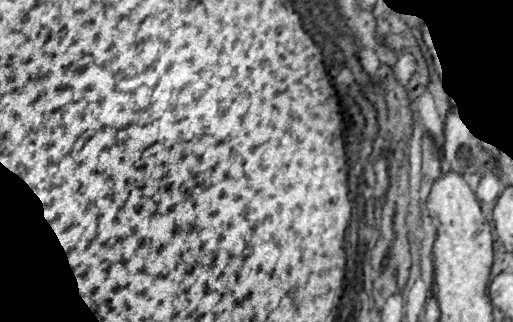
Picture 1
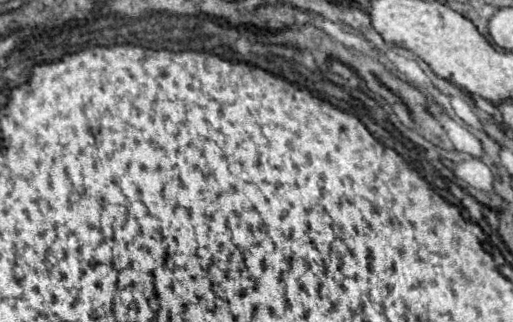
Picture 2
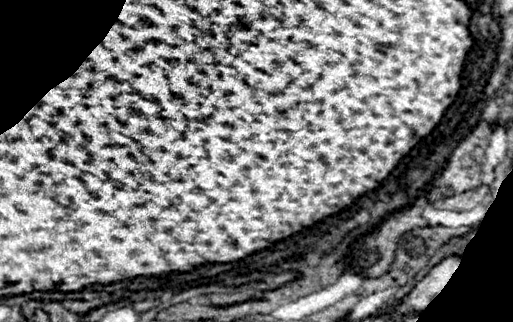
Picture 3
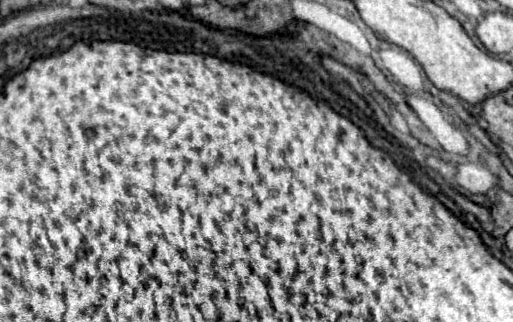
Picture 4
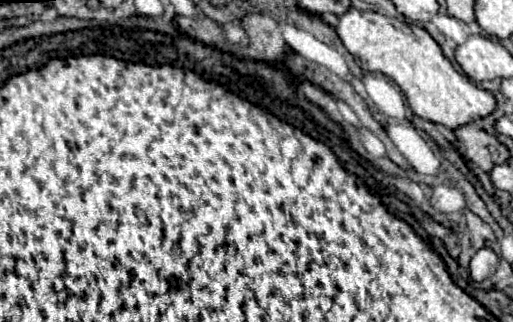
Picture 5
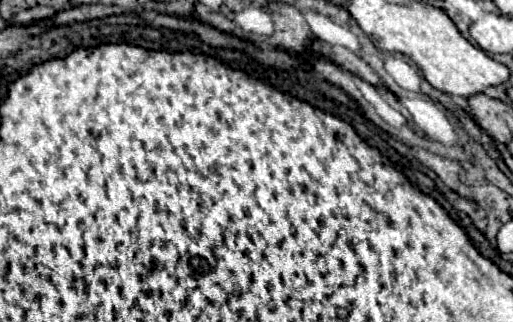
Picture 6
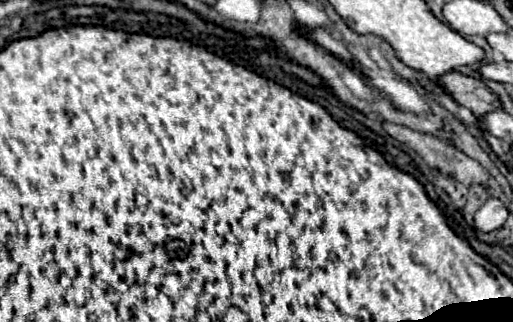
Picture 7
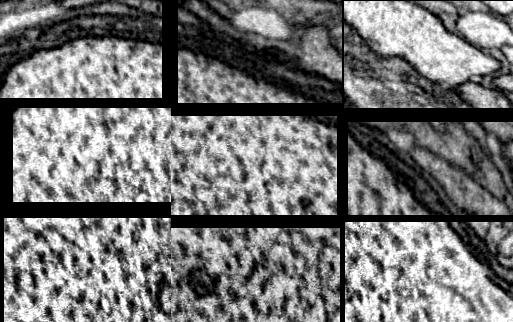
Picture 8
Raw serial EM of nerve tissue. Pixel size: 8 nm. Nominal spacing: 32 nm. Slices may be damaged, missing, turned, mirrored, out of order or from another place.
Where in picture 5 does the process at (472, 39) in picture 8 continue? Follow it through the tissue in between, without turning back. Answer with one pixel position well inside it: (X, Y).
(478, 58)

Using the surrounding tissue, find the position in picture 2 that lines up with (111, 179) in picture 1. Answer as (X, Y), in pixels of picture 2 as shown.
(200, 295)

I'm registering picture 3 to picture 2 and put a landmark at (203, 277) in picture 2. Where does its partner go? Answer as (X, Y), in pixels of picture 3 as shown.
(208, 43)

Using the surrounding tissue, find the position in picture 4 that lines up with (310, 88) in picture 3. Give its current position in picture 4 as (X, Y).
(169, 159)

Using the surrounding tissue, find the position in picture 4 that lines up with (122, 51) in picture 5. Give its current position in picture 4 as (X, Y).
(144, 41)

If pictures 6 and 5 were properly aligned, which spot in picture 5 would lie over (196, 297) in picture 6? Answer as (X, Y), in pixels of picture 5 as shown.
(170, 314)

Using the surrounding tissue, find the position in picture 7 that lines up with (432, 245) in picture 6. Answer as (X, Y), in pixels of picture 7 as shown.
(408, 226)

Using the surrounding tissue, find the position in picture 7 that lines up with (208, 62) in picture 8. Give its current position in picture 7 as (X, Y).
(192, 51)

